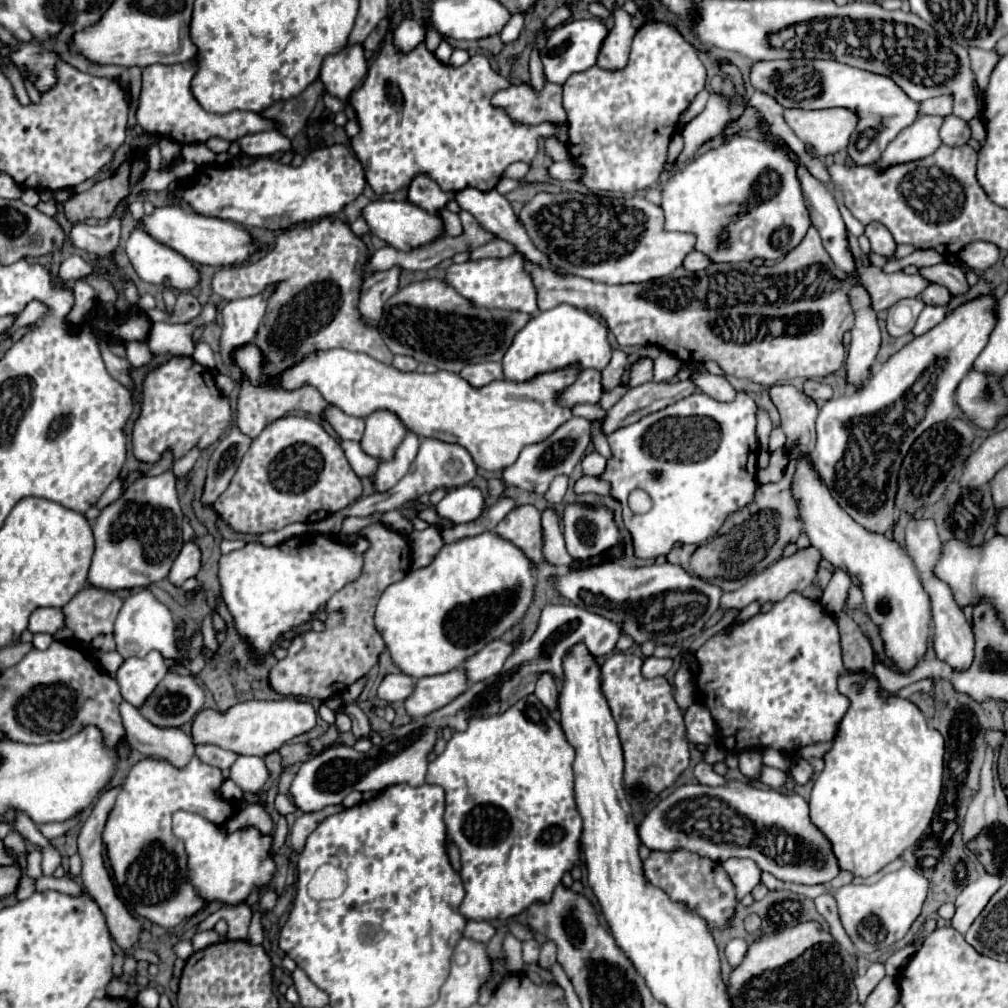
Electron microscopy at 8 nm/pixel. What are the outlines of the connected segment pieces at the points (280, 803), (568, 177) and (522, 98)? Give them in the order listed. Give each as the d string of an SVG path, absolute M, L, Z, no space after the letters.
M282 793L276 795L274 807L276 807L276 811L280 811L282 815L288 815L288 813L294 813L294 811L296 811L296 805L290 803L290 799L288 799L286 795L282 795Z
M562 161L562 163L552 163L548 167L548 175L558 181L572 181L572 179L578 179L582 171L572 161Z
M546 83L542 93L536 93L526 85L500 89L492 97L492 105L506 109L516 125L540 125L546 121L566 123L566 113L562 109L562 87L554 83Z

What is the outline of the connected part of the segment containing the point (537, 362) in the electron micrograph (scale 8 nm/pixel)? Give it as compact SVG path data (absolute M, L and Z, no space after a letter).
M558 305L550 311L542 311L534 315L528 325L518 331L510 349L506 351L502 365L508 381L522 383L530 381L542 373L566 369L570 365L580 365L580 369L598 369L604 367L612 359L612 347L608 341L608 329L586 311L580 311L572 305Z

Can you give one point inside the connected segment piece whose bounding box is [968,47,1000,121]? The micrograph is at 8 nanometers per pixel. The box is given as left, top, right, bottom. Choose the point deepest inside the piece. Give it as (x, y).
(983, 62)

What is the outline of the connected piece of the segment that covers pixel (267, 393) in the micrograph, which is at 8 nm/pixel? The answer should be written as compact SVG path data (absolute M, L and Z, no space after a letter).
M242 383L240 397L238 397L238 429L248 435L250 439L256 439L262 429L268 427L268 423L274 423L276 419L284 417L290 411L304 411L310 415L318 415L328 407L328 403L322 399L322 395L314 387L302 387L296 391L276 391L272 387L254 387L250 383Z

